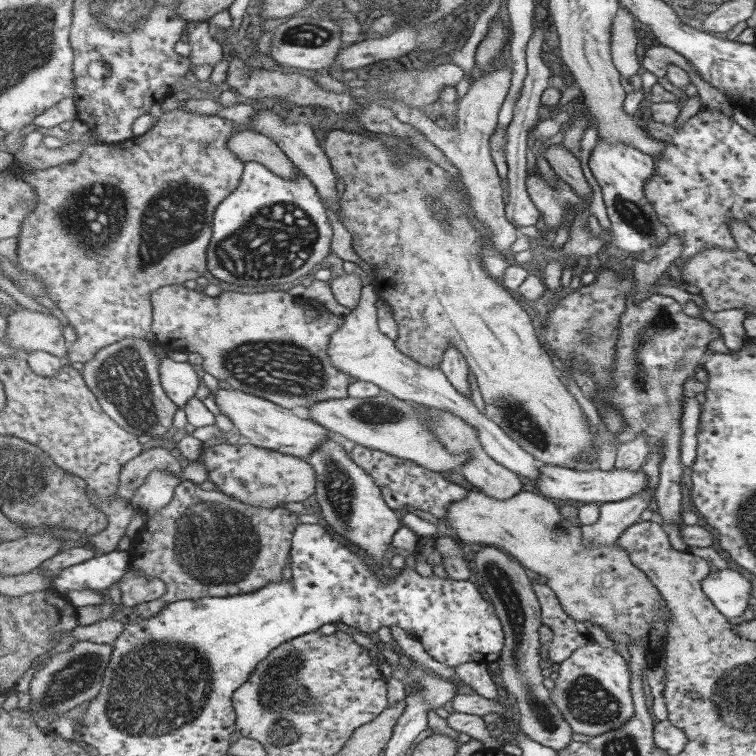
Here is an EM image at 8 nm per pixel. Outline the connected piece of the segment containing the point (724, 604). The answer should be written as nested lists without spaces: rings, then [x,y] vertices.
[[[732,569],[710,572],[701,580],[700,585],[703,594],[729,620],[740,620],[741,614],[749,606],[747,598],[751,584]]]

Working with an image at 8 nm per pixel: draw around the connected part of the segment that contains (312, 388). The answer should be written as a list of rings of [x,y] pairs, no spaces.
[[[170,285],[154,292],[152,297],[152,303],[154,308],[154,321],[152,324],[151,338],[155,343],[162,346],[168,354],[171,351],[179,352],[195,352],[204,357],[203,368],[206,372],[211,374],[217,380],[225,380],[230,384],[231,389],[237,389],[267,400],[280,404],[285,408],[291,409],[295,406],[303,406],[309,408],[315,403],[331,400],[331,399],[344,399],[349,397],[349,387],[351,386],[351,378],[349,378],[348,372],[343,372],[337,366],[333,365],[333,360],[329,357],[329,343],[331,343],[332,336],[336,330],[344,326],[345,319],[341,315],[335,315],[333,312],[329,312],[323,304],[318,302],[311,303],[310,300],[303,298],[295,298],[291,296],[289,292],[285,290],[278,290],[276,292],[267,291],[263,293],[244,294],[243,292],[221,292],[218,297],[211,298],[203,292],[195,292],[195,290],[189,290],[185,286]]]

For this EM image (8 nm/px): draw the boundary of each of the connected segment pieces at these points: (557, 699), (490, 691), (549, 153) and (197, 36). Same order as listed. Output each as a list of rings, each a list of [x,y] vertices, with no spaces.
[[[591,640],[575,652],[560,665],[559,676],[555,680],[552,689],[553,703],[560,709],[565,720],[572,726],[575,734],[582,734],[596,738],[607,732],[621,728],[633,716],[633,701],[631,690],[631,674],[627,672],[625,662],[621,662],[621,656],[612,647],[604,648]]]
[[[466,662],[456,668],[456,674],[460,680],[472,687],[476,694],[497,701],[500,690],[497,688],[497,684],[493,682],[489,670],[487,670],[489,666],[483,662]]]
[[[553,144],[545,152],[545,158],[548,160],[554,172],[560,176],[567,184],[571,184],[580,197],[586,202],[591,200],[591,187],[583,174],[583,166],[579,162],[578,156],[571,152],[564,144]]]
[[[188,22],[187,25],[188,43],[192,47],[189,55],[192,64],[217,66],[223,60],[223,48],[222,44],[215,38],[215,34],[209,33],[209,23]]]

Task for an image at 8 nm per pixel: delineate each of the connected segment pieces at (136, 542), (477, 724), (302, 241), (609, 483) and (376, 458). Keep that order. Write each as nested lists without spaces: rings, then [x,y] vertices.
[[[191,480],[183,481],[177,486],[173,501],[165,506],[165,508],[162,508],[157,514],[154,514],[153,518],[150,518],[150,516],[149,518],[145,518],[143,527],[133,540],[133,547],[130,549],[133,558],[132,564],[136,566],[136,568],[139,568],[142,574],[160,578],[167,585],[167,592],[160,599],[135,606],[133,608],[134,616],[149,619],[151,616],[159,614],[164,608],[167,608],[169,604],[180,600],[245,595],[250,592],[257,592],[273,582],[282,582],[283,576],[281,576],[281,574],[283,574],[283,568],[288,565],[291,566],[292,564],[293,537],[295,536],[297,527],[300,525],[299,515],[300,513],[291,512],[291,510],[287,510],[287,508],[281,505],[251,505],[233,499],[220,491],[203,490],[199,484],[195,484]]]
[[[457,713],[449,714],[446,722],[451,729],[457,733],[469,735],[471,738],[480,741],[486,748],[501,748],[502,738],[495,740],[491,736],[487,722],[481,716]]]
[[[251,161],[244,163],[245,168],[240,185],[235,189],[235,192],[232,192],[231,196],[225,200],[225,204],[221,204],[221,208],[217,208],[217,214],[215,214],[215,234],[213,234],[212,239],[213,244],[209,246],[208,270],[216,279],[241,287],[268,285],[289,286],[293,280],[311,276],[318,267],[324,265],[333,257],[333,252],[331,251],[333,226],[331,226],[331,220],[329,220],[327,210],[325,210],[325,203],[318,192],[316,184],[300,169],[300,173],[296,179],[286,179],[285,177],[279,176],[276,172],[273,172],[273,169],[261,164],[260,162]]]
[[[543,464],[540,466],[540,475],[535,480],[535,485],[545,497],[578,505],[590,502],[615,502],[633,496],[633,494],[641,494],[641,492],[647,490],[646,476],[641,469],[632,470],[615,467],[611,471],[601,471],[597,467],[590,470],[577,470]]]
[[[350,444],[349,451],[351,460],[360,464],[382,488],[385,502],[393,509],[412,506],[415,509],[430,512],[438,518],[448,518],[448,506],[451,503],[459,502],[467,498],[469,490],[460,485],[449,482],[443,478],[443,474],[435,472],[417,464],[414,460],[407,460],[392,454],[383,452],[379,449],[372,449],[361,444]]]

